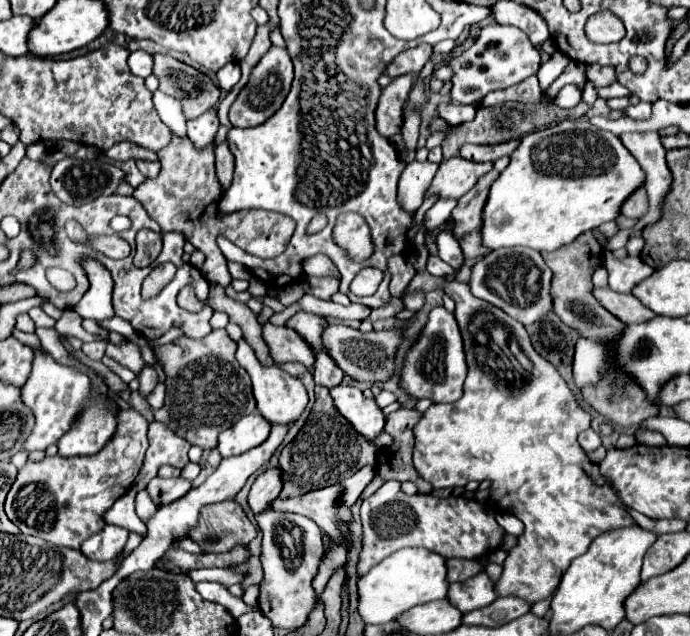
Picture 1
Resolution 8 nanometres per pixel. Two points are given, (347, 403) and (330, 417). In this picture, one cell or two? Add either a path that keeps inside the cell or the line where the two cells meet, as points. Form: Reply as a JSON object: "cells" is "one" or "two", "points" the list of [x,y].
{"cells":"two","points":[[330,391],[338,412],[362,436],[365,436],[365,439],[371,441]]}

